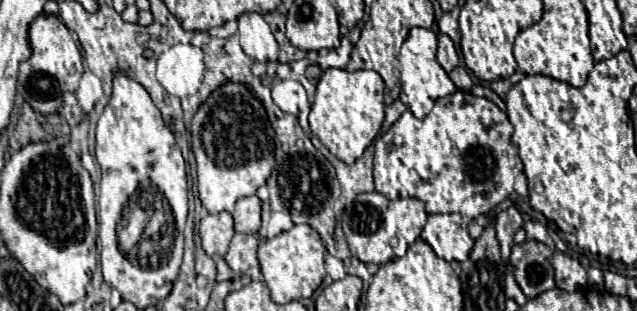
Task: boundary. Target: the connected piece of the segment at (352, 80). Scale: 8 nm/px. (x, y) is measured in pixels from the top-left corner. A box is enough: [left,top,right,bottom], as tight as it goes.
[309,68,385,163]

